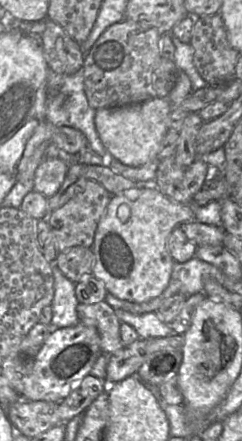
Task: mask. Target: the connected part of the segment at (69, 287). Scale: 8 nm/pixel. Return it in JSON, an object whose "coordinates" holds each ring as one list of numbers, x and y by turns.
{"coordinates":[[55,260,50,262,54,278,54,295,51,302,52,324,59,328,75,326,79,323,75,293,75,283,64,276]]}

